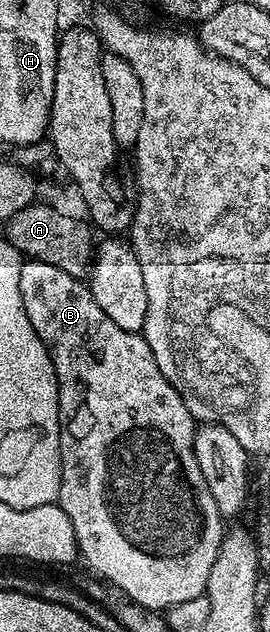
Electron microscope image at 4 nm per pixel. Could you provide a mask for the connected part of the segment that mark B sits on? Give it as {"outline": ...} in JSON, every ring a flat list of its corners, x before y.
{"outline":[[25,260,19,272,19,296,23,296,23,308,27,312,27,320,35,328,39,340,49,349,51,360,55,364,57,391,59,392,59,452,61,453,61,483,57,493,57,502,67,512,71,524,75,528,77,548,80,557,90,566,94,575,100,576,105,582,121,589,132,602,147,611,164,612,169,607,179,604,182,600,191,600,205,593,207,576,211,576,211,564,215,564,215,556,219,556,219,544,223,537,223,519,219,508,215,508,215,496,207,489,207,480,203,480,203,472,199,472,199,460,195,460,193,447,193,431,195,419,183,404,179,392,159,372,159,364,155,364,155,356,140,334,127,332,119,328,108,318,107,312,95,304,93,293,82,279,67,276,59,268,51,264]]}

